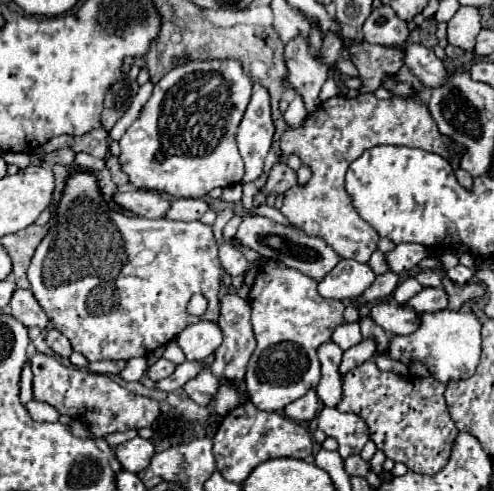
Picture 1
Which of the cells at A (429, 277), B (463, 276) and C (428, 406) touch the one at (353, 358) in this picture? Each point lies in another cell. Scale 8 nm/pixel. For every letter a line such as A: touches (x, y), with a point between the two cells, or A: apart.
A: apart
B: apart
C: touches (357, 365)

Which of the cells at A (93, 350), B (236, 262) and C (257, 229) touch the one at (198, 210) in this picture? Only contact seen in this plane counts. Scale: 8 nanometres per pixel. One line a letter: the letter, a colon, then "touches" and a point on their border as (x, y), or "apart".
A: touches (181, 220)
B: apart
C: apart

